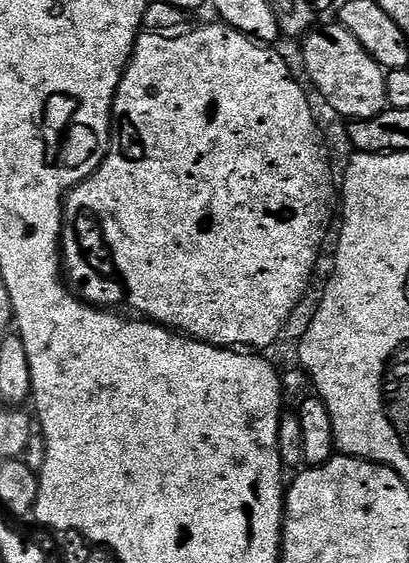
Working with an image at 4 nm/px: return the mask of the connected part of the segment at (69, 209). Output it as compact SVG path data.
M212 21L206 27L197 27L194 31L177 33L170 37L168 34L142 33L137 36L137 44L133 46L133 55L125 67L125 73L121 77L121 84L117 90L117 96L113 102L113 121L115 130L111 135L109 150L105 152L105 159L97 166L89 178L77 184L72 191L68 192L63 204L63 267L67 272L67 283L70 288L80 298L87 303L92 303L102 309L125 309L130 307L130 312L144 317L146 320L159 323L163 327L170 328L182 335L187 335L191 339L202 339L204 343L210 343L216 347L227 347L230 349L265 349L269 347L281 335L281 330L285 327L285 322L293 315L293 310L301 303L301 298L305 295L305 290L309 287L309 282L313 279L313 270L317 267L317 258L321 255L321 246L325 243L325 238L329 235L329 222L333 219L333 199L338 198L339 191L333 187L333 167L329 164L329 151L325 148L325 143L321 140L321 131L317 128L317 119L313 116L313 107L309 104L309 99L305 96L303 88L297 84L297 79L293 76L293 71L289 68L289 63L280 55L273 51L272 46L259 43L255 39L241 31L236 31L234 27L227 27L220 21Z

